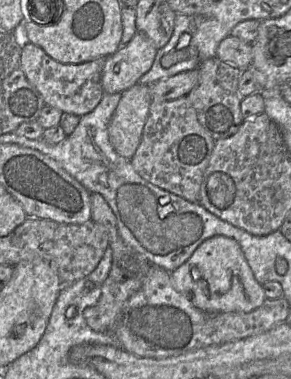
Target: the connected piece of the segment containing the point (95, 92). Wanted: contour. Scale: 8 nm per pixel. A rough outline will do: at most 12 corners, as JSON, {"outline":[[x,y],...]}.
{"outline":[[27,42],[21,68],[45,105],[79,117],[104,92],[108,57],[63,64]]}

